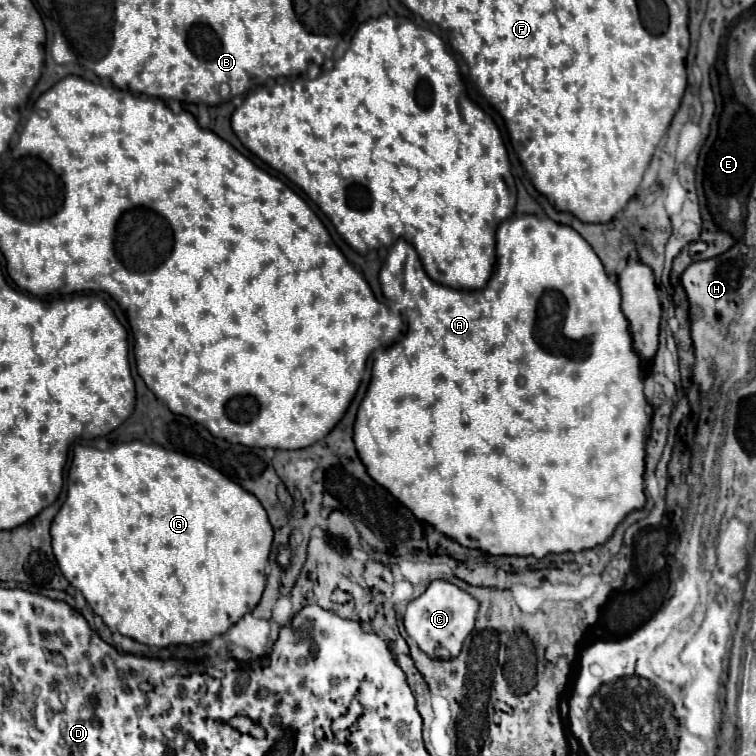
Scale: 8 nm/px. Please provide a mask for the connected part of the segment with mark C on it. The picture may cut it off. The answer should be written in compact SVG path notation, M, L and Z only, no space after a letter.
M435 580L427 586L427 590L409 602L405 610L405 628L407 634L419 644L419 648L429 654L431 658L443 656L443 658L455 658L461 652L463 640L469 636L469 632L475 626L475 618L479 612L479 602L463 592L459 586L447 582L447 580Z

